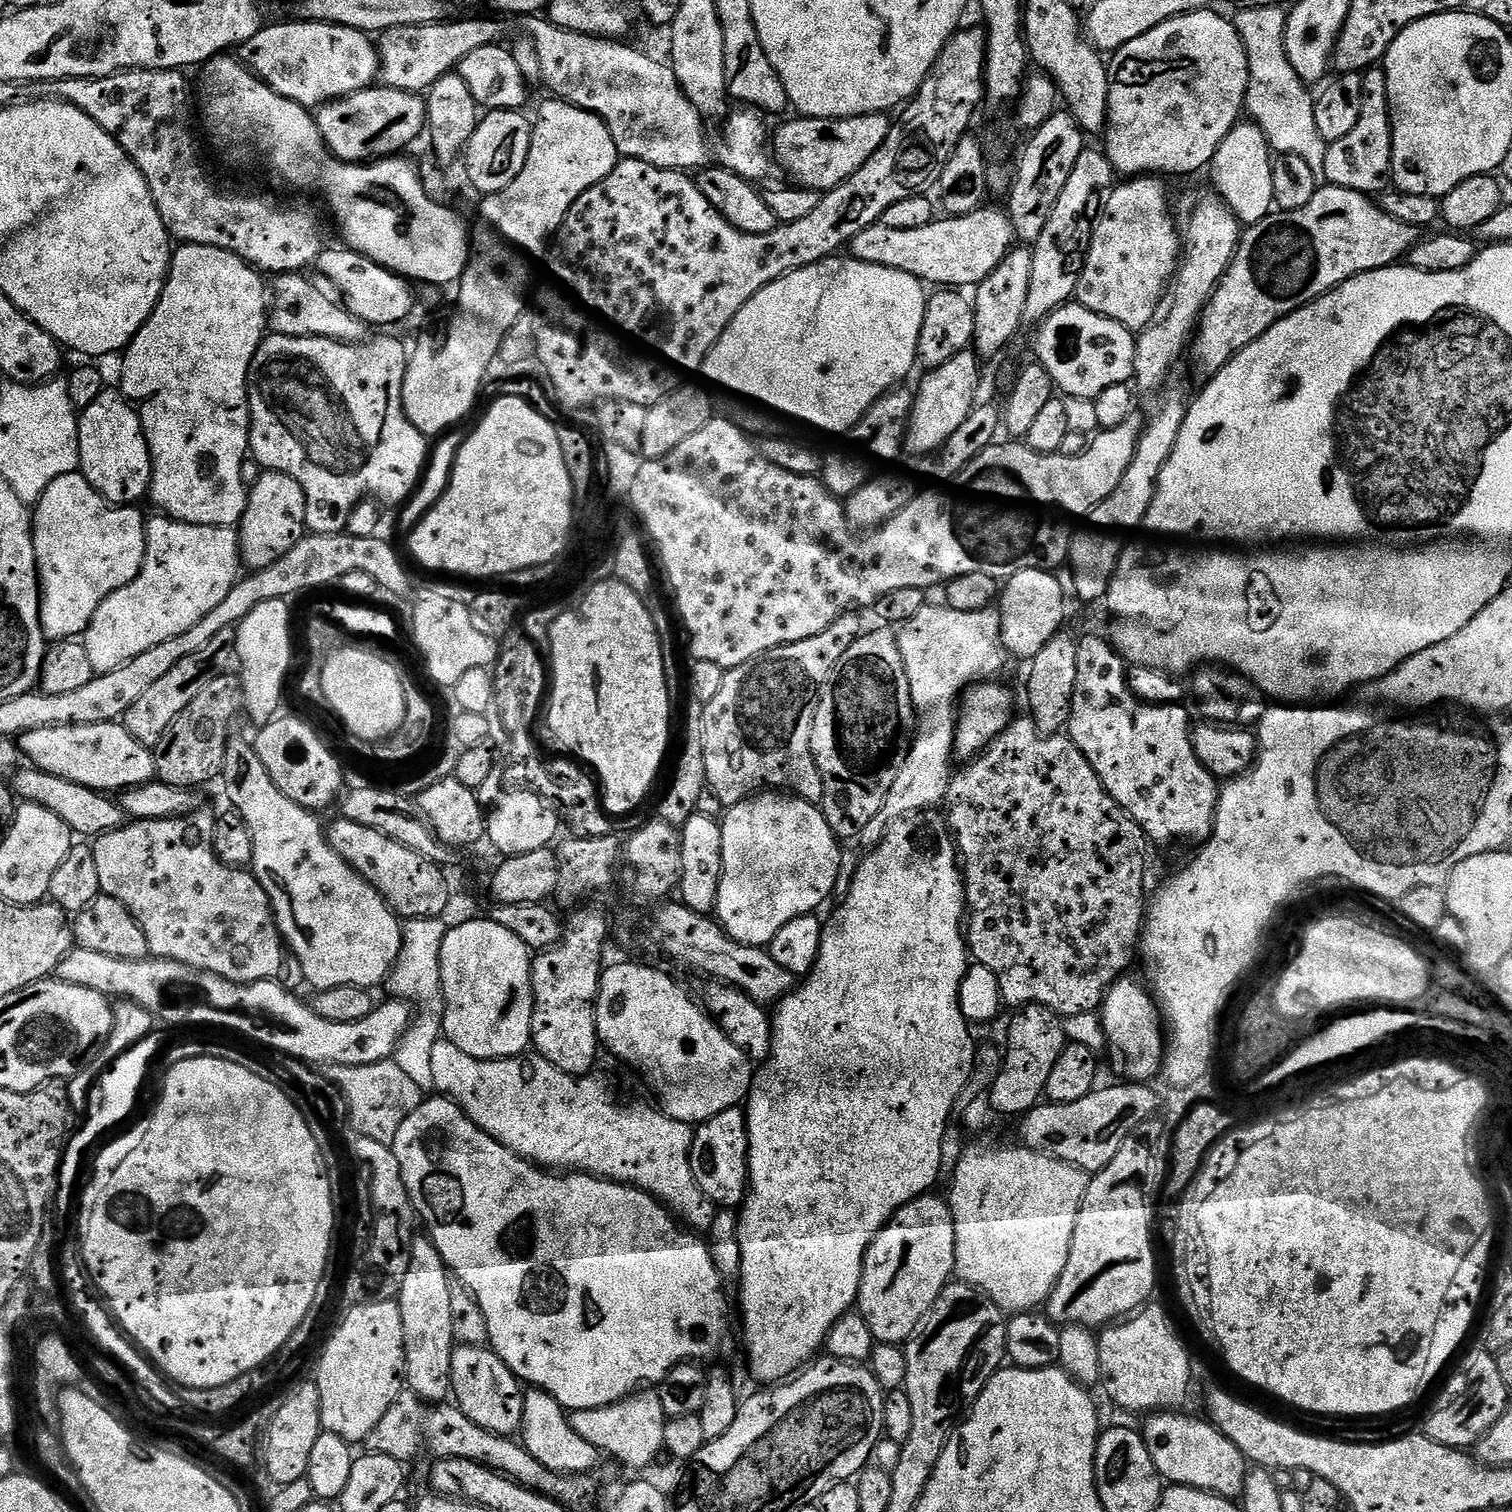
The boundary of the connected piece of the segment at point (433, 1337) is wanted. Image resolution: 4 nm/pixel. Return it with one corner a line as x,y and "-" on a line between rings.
417,1235
412,1241
410,1270
406,1270
398,1303
406,1354
406,1384
422,1400
429,1402
447,1401
452,1390
450,1362
453,1347
457,1343
454,1334
457,1317
452,1313
452,1284
454,1280
444,1265
442,1254
438,1254
427,1235

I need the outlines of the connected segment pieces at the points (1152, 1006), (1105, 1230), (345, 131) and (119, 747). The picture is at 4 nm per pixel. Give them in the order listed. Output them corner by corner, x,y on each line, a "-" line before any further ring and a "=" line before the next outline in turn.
1128,979
1117,980
1104,995
1102,1027
1106,1049
1112,1059
1113,1070
1120,1075
1117,1077
1128,1082
1148,1082
1151,1076
1161,1075
1166,1051
1166,1028
1155,995
=
1140,1135
1128,1136
1112,1161
1089,1179
1082,1206
1078,1210
1074,1238
1070,1242
1070,1258
1046,1301
1046,1315
1057,1326
1083,1326
1096,1330
1121,1318
1131,1317
1153,1299
1156,1252
1152,1249
1152,1212
1148,1209
1152,1184
1148,1180
1154,1179
1156,1172
1152,1169
1152,1144
=
373,86
341,100
321,104
314,115
329,152
346,164
363,164
395,157
419,136
423,137
428,122
428,106
423,95
387,86
=
123,723
111,724
59,724
34,728
29,732
21,732
18,737
18,748
29,756
31,763
41,772
49,772
58,778
66,778
70,782
78,782
78,786
92,788
96,792
116,794
126,788
139,784
149,784
156,776
156,758
149,745
138,742
124,727

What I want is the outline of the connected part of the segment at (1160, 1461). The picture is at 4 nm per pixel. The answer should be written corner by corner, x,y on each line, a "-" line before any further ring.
1161,1410
1151,1413
1142,1427
1146,1450
1154,1458
1154,1466
1161,1480
1169,1485
1181,1484
1187,1488
1200,1488
1217,1496
1240,1498
1244,1495
1244,1483
1250,1471
1238,1446
1209,1422
1184,1416
1180,1410

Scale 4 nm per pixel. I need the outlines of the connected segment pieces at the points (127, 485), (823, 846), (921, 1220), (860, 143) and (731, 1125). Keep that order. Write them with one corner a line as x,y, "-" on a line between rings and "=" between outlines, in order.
106,390
90,402
79,413
80,421
80,466
79,471
84,479
90,482
90,486
95,488
108,499
109,504
117,506
132,506
149,495
152,486
152,470
154,467
154,457
152,451
148,449
148,438
145,425
140,422
140,413
135,407
131,408
129,397
123,391
=
765,790
727,809
720,829
724,873
714,916
732,940
767,946
786,922
813,915
816,907
836,892
842,844
813,801
=
925,1194
911,1200
894,1214
892,1221
874,1238
864,1255
864,1269
860,1283
858,1314
870,1326
870,1334
881,1344
899,1344
912,1339
924,1322
924,1317
938,1302
956,1270
956,1235
954,1218
947,1199
=
882,112
841,120
795,119
771,133
770,147
779,167
781,164
796,179
793,181
821,194
844,184
846,178
862,170
874,158
874,150
886,142
886,134
892,128
892,120
=
743,1107
722,1110
693,1131
690,1166
698,1186
724,1210
736,1210
750,1191
748,1183
748,1117

